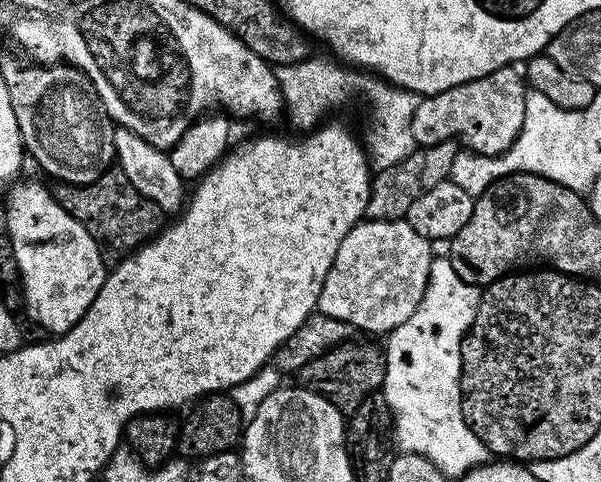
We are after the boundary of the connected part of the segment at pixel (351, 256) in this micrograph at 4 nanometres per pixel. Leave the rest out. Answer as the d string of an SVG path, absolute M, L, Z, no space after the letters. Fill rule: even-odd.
M360 220L341 240L337 248L337 256L333 256L333 268L329 268L329 276L325 276L325 284L321 284L318 313L333 316L333 320L345 320L356 331L368 330L371 334L386 336L395 330L421 304L425 296L425 288L431 271L433 251L432 243L421 232L413 232L406 220Z

